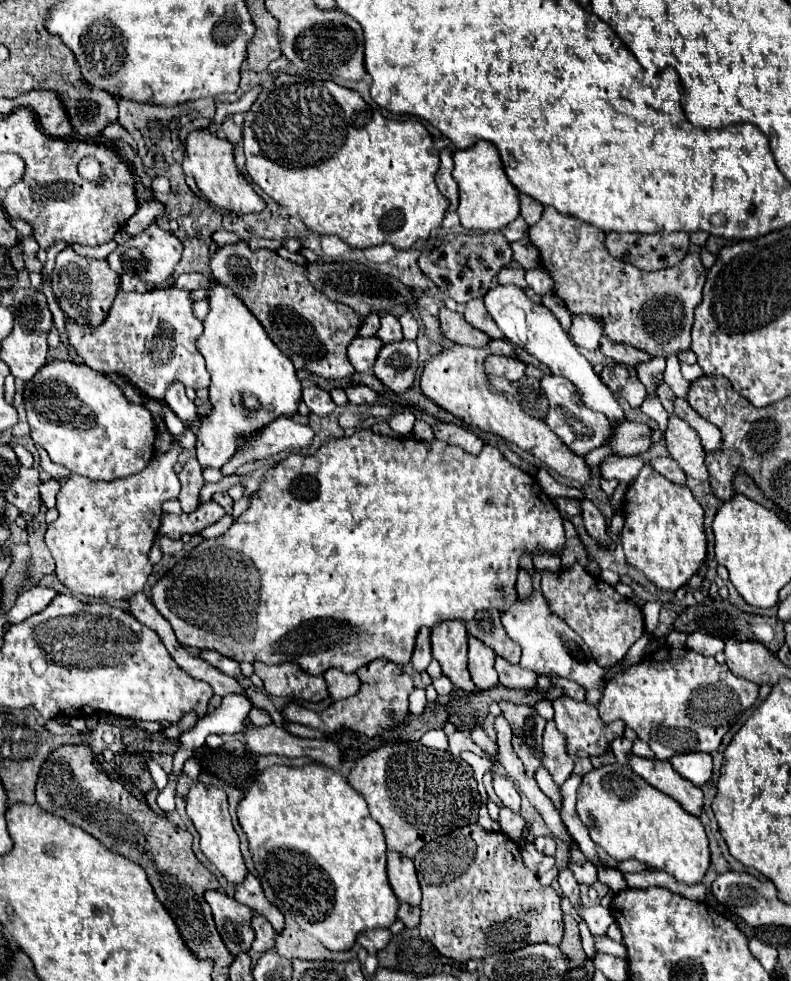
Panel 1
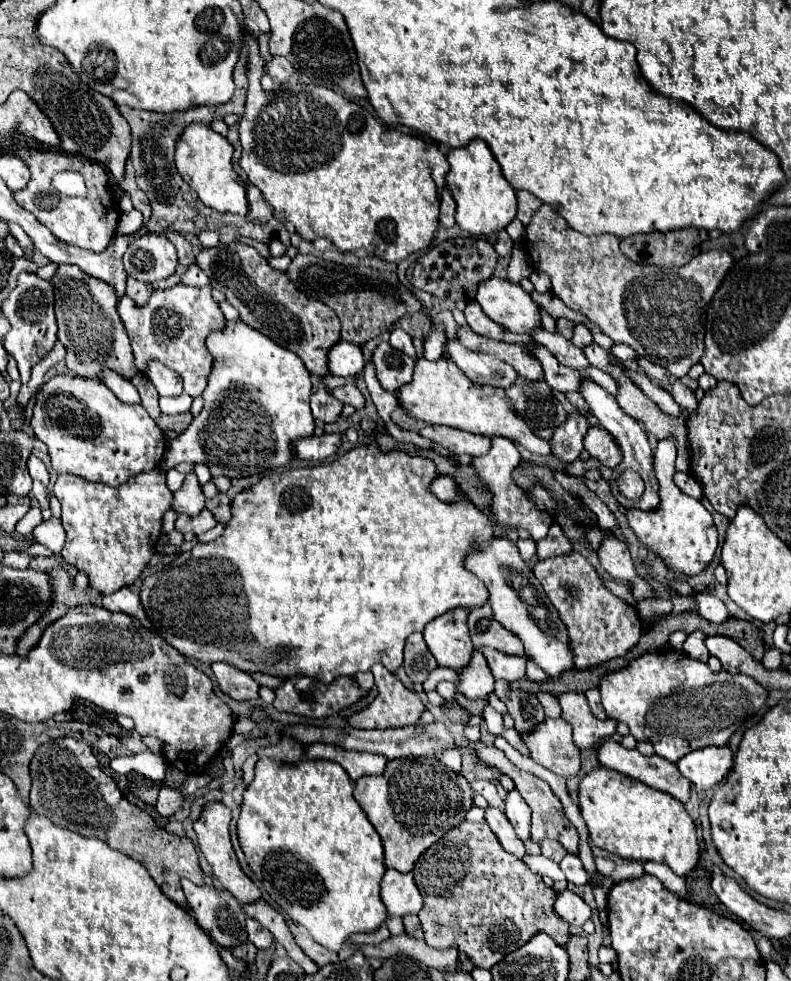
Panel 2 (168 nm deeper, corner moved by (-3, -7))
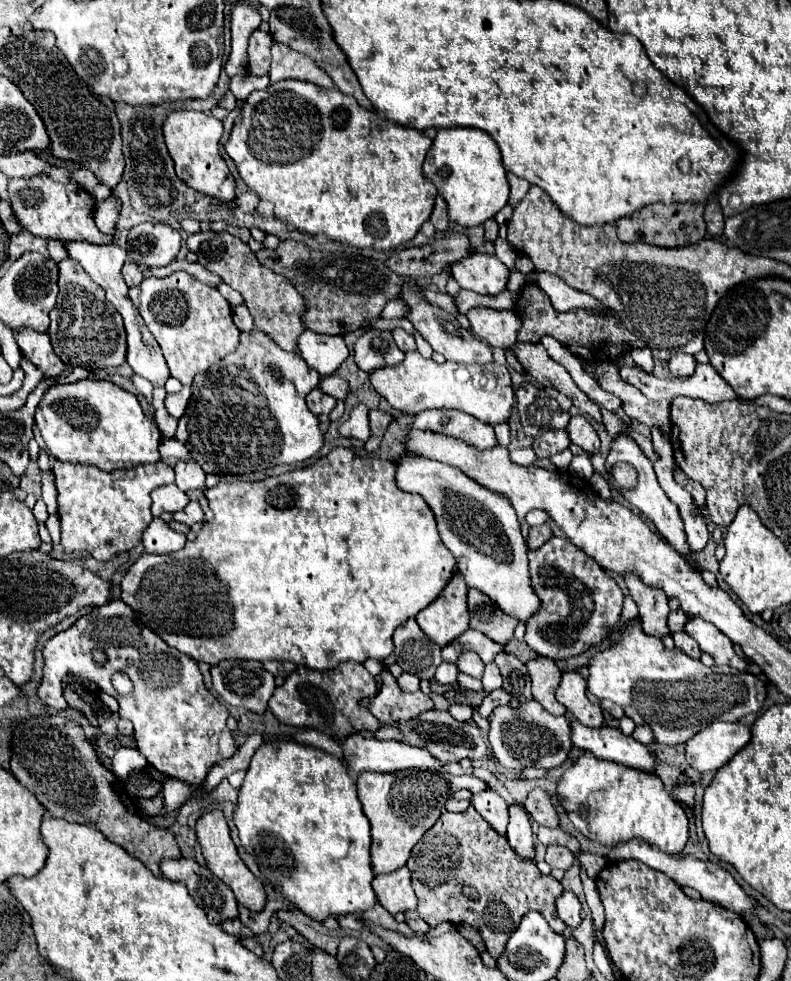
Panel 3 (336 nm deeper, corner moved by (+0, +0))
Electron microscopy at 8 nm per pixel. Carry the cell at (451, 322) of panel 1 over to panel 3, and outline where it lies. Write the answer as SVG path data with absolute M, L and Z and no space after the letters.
M516 342L514 344L514 354L516 358L522 362L522 366L526 368L526 374L530 374L538 384L542 386L552 386L556 390L560 390L562 394L566 394L568 398L574 400L574 406L590 416L594 422L602 424L602 412L600 406L590 400L570 378L570 374L566 372L564 366L560 366L558 362L554 362L546 348L542 344L530 344L530 342Z

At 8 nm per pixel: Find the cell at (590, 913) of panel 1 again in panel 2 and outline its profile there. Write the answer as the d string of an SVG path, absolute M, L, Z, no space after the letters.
M569 889L557 895L555 911L575 927L583 927L583 923L591 919L591 907Z

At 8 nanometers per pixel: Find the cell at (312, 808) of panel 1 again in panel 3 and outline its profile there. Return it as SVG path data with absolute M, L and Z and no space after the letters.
M266 742L262 744L256 754L252 756L250 768L246 772L246 778L242 782L242 788L238 792L238 808L234 810L234 824L240 832L240 840L242 846L246 848L246 852L250 852L258 866L260 872L264 874L264 878L270 882L272 888L276 888L286 900L290 900L292 904L296 904L308 918L322 922L328 916L342 916L342 914L354 914L354 912L364 912L368 908L372 908L376 904L376 894L372 890L372 880L374 880L374 872L370 866L370 822L362 812L362 804L356 796L356 780L350 772L348 766L344 766L336 756L326 754L320 748L314 746L306 746L306 744L296 744L296 742Z

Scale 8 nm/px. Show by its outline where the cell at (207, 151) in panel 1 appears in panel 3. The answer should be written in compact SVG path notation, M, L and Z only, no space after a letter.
M176 110L164 118L162 132L168 154L174 160L176 176L184 184L224 202L234 200L234 178L218 150L218 142L222 136L222 122L218 118L194 110Z

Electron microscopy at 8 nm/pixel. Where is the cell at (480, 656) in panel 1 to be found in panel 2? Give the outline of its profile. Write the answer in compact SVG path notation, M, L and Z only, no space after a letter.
M479 649L473 651L469 665L463 669L459 677L461 681L457 683L457 693L465 695L467 699L483 699L489 693L493 693L495 679L491 675L487 659L481 655Z

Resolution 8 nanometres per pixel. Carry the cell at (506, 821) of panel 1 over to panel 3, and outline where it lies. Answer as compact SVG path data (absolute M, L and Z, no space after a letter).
M492 790L472 796L472 806L482 814L482 818L500 834L506 834L508 826L508 804L502 796Z

